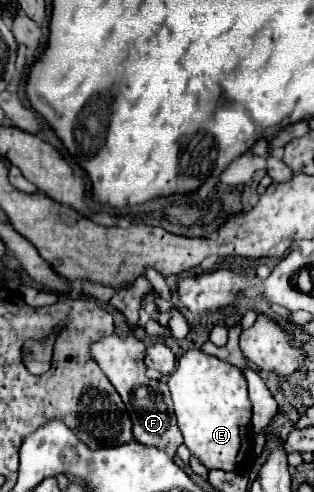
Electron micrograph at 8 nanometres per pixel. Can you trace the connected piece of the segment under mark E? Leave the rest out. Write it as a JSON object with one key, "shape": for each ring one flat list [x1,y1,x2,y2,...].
{"shape":[[187,351,179,363,177,369,169,375,169,391,175,405,177,425,185,437,185,445,207,469,221,469,221,471,235,471,239,461,245,461,245,455,249,451,249,439,251,439,251,401,247,397,247,379,243,373,229,365,219,361,217,357,205,355,201,351]]}

